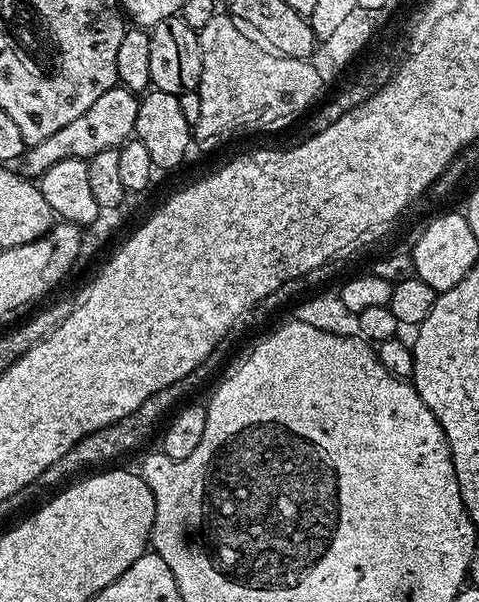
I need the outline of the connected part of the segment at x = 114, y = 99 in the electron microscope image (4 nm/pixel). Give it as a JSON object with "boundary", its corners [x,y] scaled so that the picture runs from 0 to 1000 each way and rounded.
{"boundary":[[[240,141],[225,148],[225,154],[213,156],[192,173],[192,181],[167,188],[159,201],[134,208],[134,214],[109,221],[92,234],[69,239],[50,259],[52,289],[63,294],[86,294],[109,274],[117,274],[136,264],[188,266],[200,254],[217,254],[228,244],[253,244],[265,231],[280,224],[284,208],[284,188],[288,186],[290,159],[265,145]]]}

